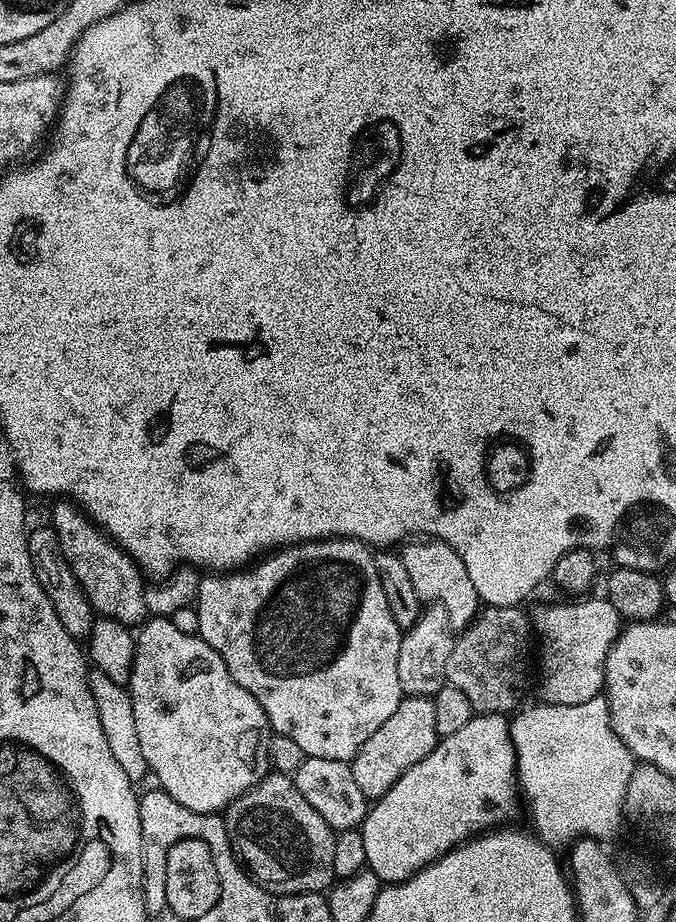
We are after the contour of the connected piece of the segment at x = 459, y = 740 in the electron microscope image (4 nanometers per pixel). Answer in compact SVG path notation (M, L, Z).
M481 712L473 714L470 722L466 722L466 726L462 726L462 730L457 730L455 734L443 737L434 746L434 750L430 750L430 754L426 754L426 758L422 758L422 762L414 762L414 766L410 766L410 770L406 770L406 774L402 774L402 778L398 778L398 782L394 782L394 786L390 786L390 790L386 790L386 794L382 794L382 798L375 801L369 807L368 812L364 816L364 822L360 825L360 833L362 834L362 843L366 845L366 868L372 872L384 884L399 884L401 880L409 880L416 872L420 872L427 864L445 856L464 841L479 836L485 830L495 829L497 826L507 825L516 815L522 812L522 800L518 795L518 785L516 782L516 751L514 750L514 742L512 741L512 729L510 720L507 715L499 712Z

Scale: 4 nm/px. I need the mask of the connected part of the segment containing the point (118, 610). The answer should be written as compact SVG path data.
M67 498L57 499L53 504L56 505L52 508L50 526L58 534L60 552L74 570L74 578L78 578L93 613L129 626L143 624L149 615L144 593L146 580L138 565L104 529L92 523L79 504Z

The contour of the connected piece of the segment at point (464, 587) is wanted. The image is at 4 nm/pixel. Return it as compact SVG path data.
M431 538L417 539L417 544L404 542L398 551L406 571L413 582L414 590L418 590L418 598L422 602L435 602L446 610L448 625L453 630L463 630L476 618L482 608L478 590L474 590L474 582L470 579L470 570L462 558L446 542Z

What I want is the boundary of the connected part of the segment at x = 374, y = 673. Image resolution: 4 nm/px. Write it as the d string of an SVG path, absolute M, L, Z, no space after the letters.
M329 538L309 540L306 544L290 544L265 555L259 562L243 570L205 575L198 586L194 611L196 632L200 639L205 640L220 655L222 662L226 662L226 670L230 670L234 682L238 682L238 686L254 694L258 706L262 706L266 714L269 729L277 736L292 739L303 750L305 757L334 758L351 762L366 742L366 738L370 738L370 734L374 734L374 730L378 730L378 726L382 726L382 722L386 722L386 718L390 718L390 714L398 710L400 701L405 695L398 682L398 650L402 629L398 626L398 622L394 622L394 614L390 614L386 594L382 594L382 582L378 582L373 549L360 540Z

